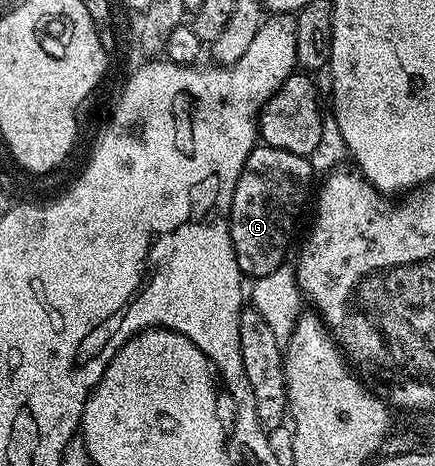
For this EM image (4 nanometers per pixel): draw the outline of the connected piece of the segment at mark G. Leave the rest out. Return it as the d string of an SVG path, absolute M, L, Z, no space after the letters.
M257 144L253 148L253 152L249 152L249 160L245 160L245 168L241 168L241 176L237 180L237 188L233 192L233 200L231 201L231 239L233 240L233 248L237 256L237 264L239 271L248 279L256 280L263 276L267 276L274 269L284 265L288 261L287 249L291 246L291 237L295 234L295 225L299 222L299 217L303 214L303 209L308 209L309 203L313 198L313 186L311 190L311 181L315 178L315 170L311 167L312 159L310 157L294 154L293 152L285 152L285 148L273 148L266 144Z

